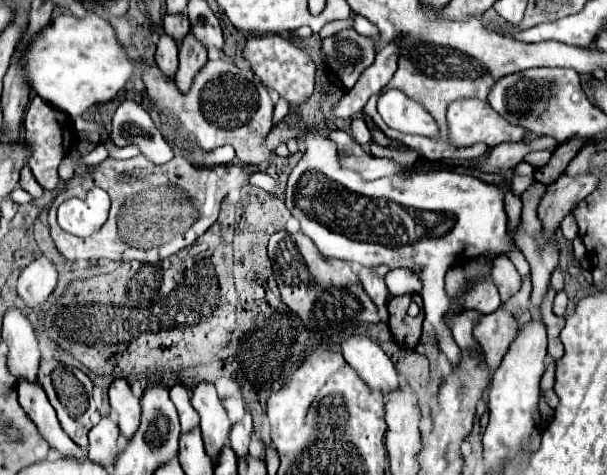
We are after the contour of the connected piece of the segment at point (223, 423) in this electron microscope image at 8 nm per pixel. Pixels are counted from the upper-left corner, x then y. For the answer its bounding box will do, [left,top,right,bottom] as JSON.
[191,382,231,458]

